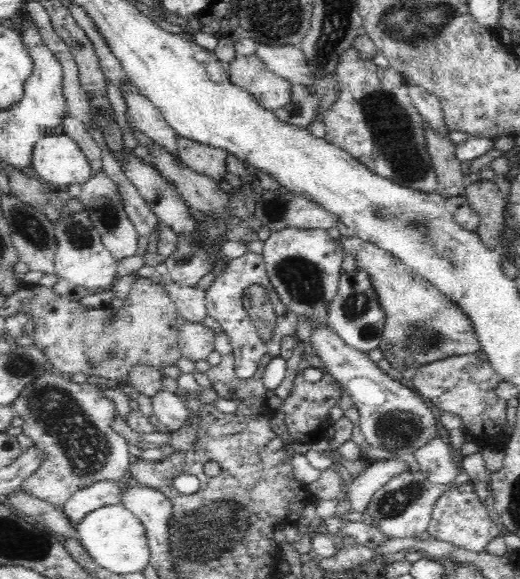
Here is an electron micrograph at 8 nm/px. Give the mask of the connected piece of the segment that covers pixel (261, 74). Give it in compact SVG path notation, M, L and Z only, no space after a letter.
M236 55L225 67L231 84L252 95L262 109L275 111L282 108L291 97L292 84L269 72L269 68L255 55Z

